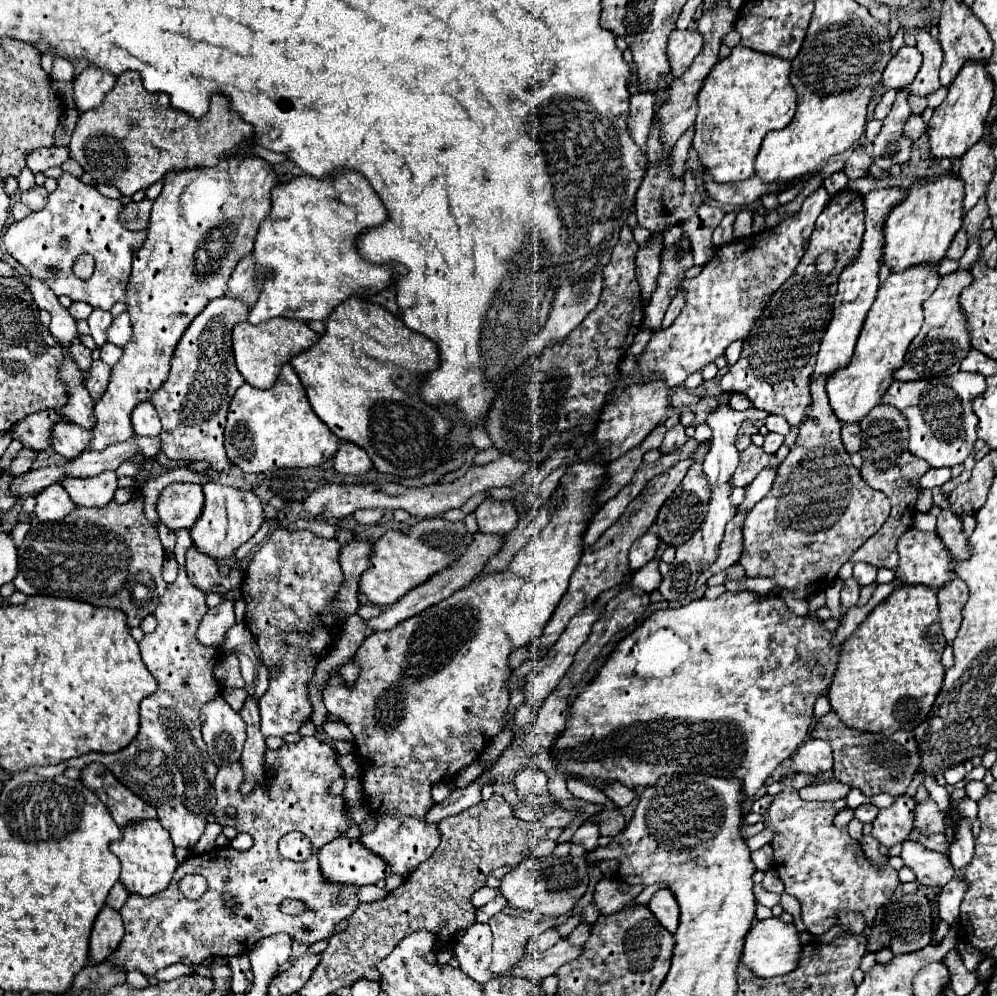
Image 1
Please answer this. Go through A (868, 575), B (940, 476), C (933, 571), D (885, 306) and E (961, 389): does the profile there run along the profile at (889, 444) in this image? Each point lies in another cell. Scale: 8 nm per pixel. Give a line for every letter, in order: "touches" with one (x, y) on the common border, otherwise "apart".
A: touches (867, 563)
B: touches (922, 476)
C: touches (896, 544)
D: touches (869, 412)
E: touches (908, 433)

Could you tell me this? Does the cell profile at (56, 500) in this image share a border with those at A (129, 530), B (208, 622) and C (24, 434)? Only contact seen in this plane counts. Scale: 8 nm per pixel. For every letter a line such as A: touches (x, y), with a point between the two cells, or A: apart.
A: touches (59, 520)
B: apart
C: apart

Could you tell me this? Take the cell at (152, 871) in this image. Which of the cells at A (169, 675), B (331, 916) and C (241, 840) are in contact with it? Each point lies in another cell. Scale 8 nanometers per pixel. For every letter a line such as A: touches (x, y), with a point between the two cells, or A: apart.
A: touches (168, 833)
B: touches (159, 890)
C: apart

